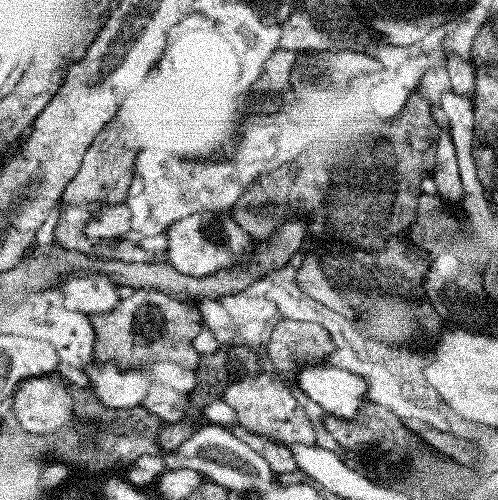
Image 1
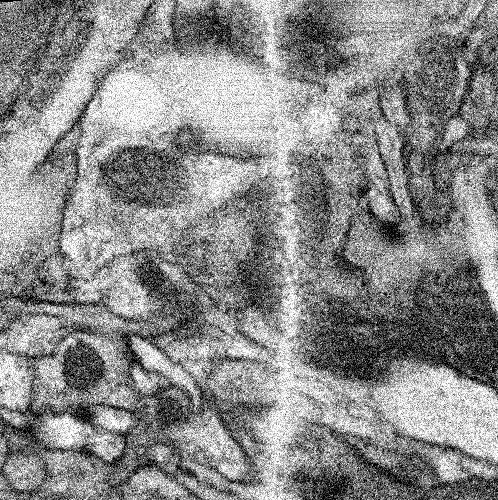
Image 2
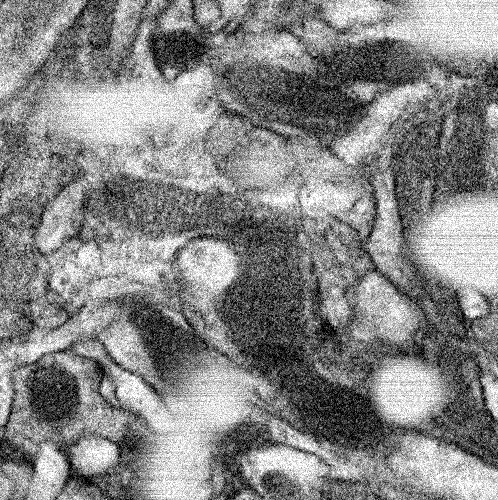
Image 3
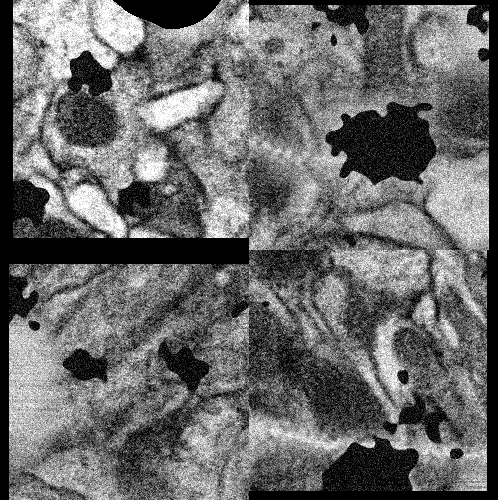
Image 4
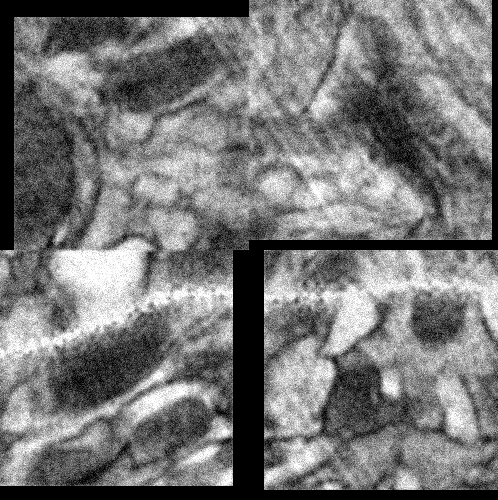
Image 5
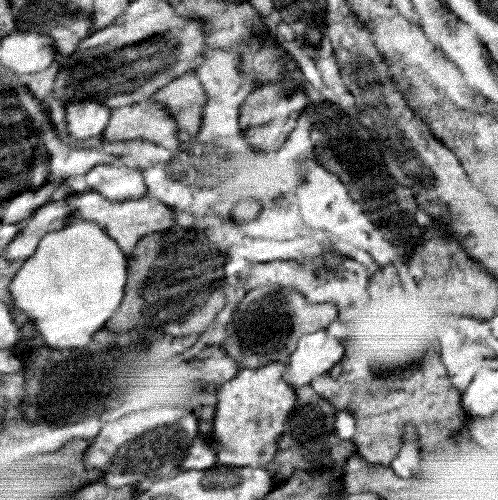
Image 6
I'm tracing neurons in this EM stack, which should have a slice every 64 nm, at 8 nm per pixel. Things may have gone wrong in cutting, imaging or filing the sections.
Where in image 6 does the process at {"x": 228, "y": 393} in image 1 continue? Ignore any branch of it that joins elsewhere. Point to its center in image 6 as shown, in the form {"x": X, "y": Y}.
{"x": 251, "y": 411}

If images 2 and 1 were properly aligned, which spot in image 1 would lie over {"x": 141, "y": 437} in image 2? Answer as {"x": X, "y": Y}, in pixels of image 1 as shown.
{"x": 206, "y": 397}

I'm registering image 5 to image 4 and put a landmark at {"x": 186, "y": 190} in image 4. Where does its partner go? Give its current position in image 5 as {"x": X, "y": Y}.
{"x": 373, "y": 414}

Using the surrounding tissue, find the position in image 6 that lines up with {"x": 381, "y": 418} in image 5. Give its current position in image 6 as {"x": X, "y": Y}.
{"x": 334, "y": 451}

